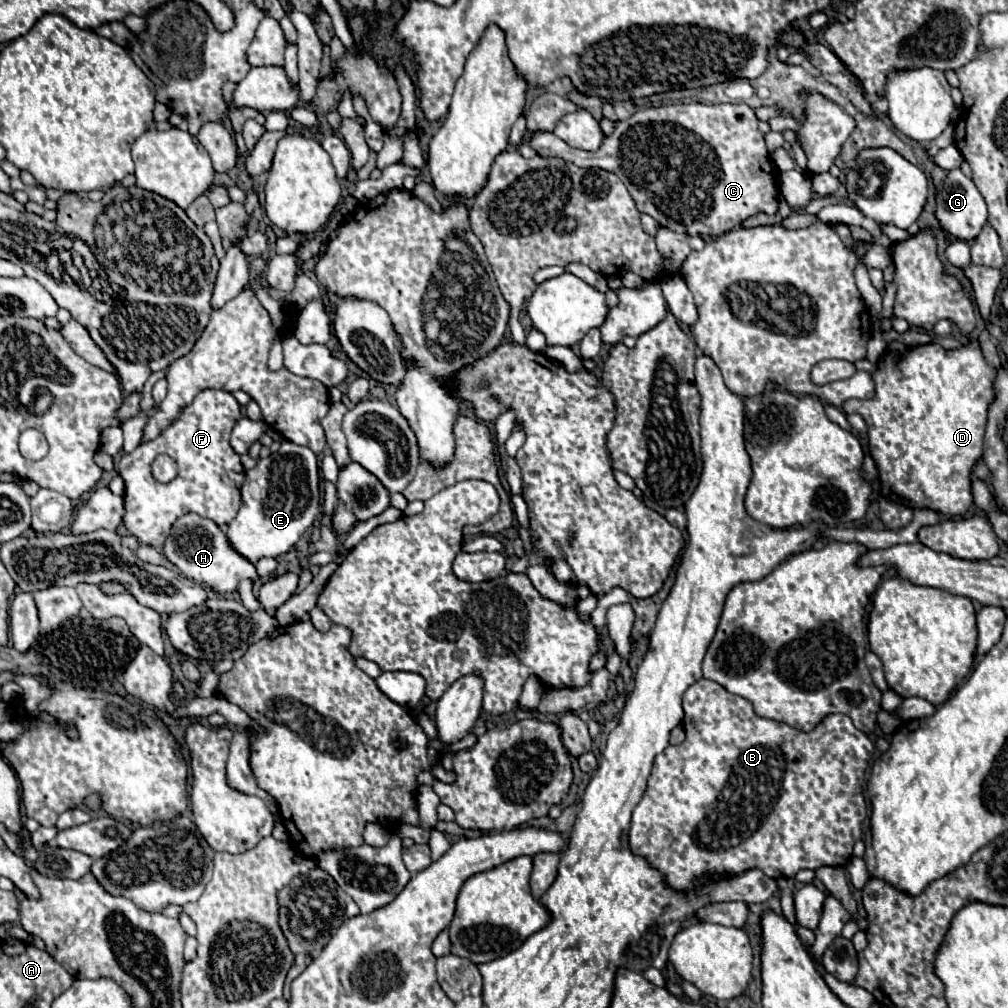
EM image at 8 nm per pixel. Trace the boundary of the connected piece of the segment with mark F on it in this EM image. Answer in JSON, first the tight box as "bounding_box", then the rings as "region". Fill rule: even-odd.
{"bounding_box":[116,389,246,551],"region":[[[204,389],[156,439],[140,443],[132,453],[122,455],[116,469],[126,485],[124,525],[128,533],[138,537],[140,543],[162,551],[170,537],[174,519],[182,515],[196,513],[212,519],[220,527],[228,525],[236,517],[246,473],[242,469],[240,455],[230,447],[230,433],[240,417],[240,405],[232,393],[222,389]],[[160,453],[168,453],[178,463],[178,477],[174,483],[160,485],[152,479],[150,465]]]}

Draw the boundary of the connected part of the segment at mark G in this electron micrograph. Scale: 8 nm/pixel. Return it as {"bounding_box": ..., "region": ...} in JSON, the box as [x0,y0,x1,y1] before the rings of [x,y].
{"bounding_box":[936,169,988,241],"region":[[[952,169],[948,171],[946,179],[940,183],[938,191],[936,191],[936,221],[940,225],[940,229],[944,231],[944,235],[950,235],[958,241],[968,241],[968,239],[974,239],[982,227],[986,225],[986,217],[988,217],[988,211],[986,211],[986,203],[980,195],[980,191],[976,189],[974,181],[970,177],[966,177],[960,169]]]}

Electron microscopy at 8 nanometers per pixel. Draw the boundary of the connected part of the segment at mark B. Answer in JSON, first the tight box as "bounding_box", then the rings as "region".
{"bounding_box":[630,679,874,891],"region":[[[700,679],[694,685],[688,687],[688,691],[684,693],[684,731],[686,731],[686,739],[680,745],[668,745],[656,759],[654,759],[654,767],[652,773],[648,777],[648,789],[642,797],[642,803],[636,805],[634,813],[632,813],[632,825],[630,825],[630,849],[636,855],[646,857],[656,869],[660,869],[666,875],[666,881],[670,887],[678,889],[678,891],[692,891],[696,877],[700,875],[712,875],[712,877],[722,877],[724,873],[742,873],[746,869],[758,867],[762,871],[766,871],[766,875],[780,879],[780,877],[794,877],[798,871],[802,869],[818,869],[822,865],[830,865],[830,867],[840,867],[844,863],[850,861],[852,857],[852,847],[854,843],[862,837],[862,821],[866,818],[867,806],[862,795],[862,785],[864,785],[864,777],[866,777],[866,769],[870,767],[870,763],[874,761],[874,743],[862,733],[858,731],[848,715],[828,715],[814,731],[804,733],[798,731],[786,723],[778,723],[766,717],[756,715],[754,707],[750,701],[746,701],[744,697],[738,697],[734,693],[728,693],[722,685],[710,681],[710,679]]]}

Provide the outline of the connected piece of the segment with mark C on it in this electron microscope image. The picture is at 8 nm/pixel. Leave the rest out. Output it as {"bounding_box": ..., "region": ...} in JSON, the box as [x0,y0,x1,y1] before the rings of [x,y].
{"bounding_box":[530,103,778,239],"region":[[[680,103],[666,107],[650,107],[636,111],[630,119],[618,121],[614,131],[604,137],[598,151],[582,151],[568,147],[554,133],[534,133],[530,145],[542,157],[560,157],[574,163],[576,167],[598,167],[612,171],[622,179],[638,211],[648,213],[668,229],[684,231],[688,235],[700,235],[716,239],[726,231],[740,227],[740,223],[752,215],[778,213],[778,171],[770,159],[764,135],[758,129],[758,117],[746,103],[726,105],[702,105],[702,103]]]}

